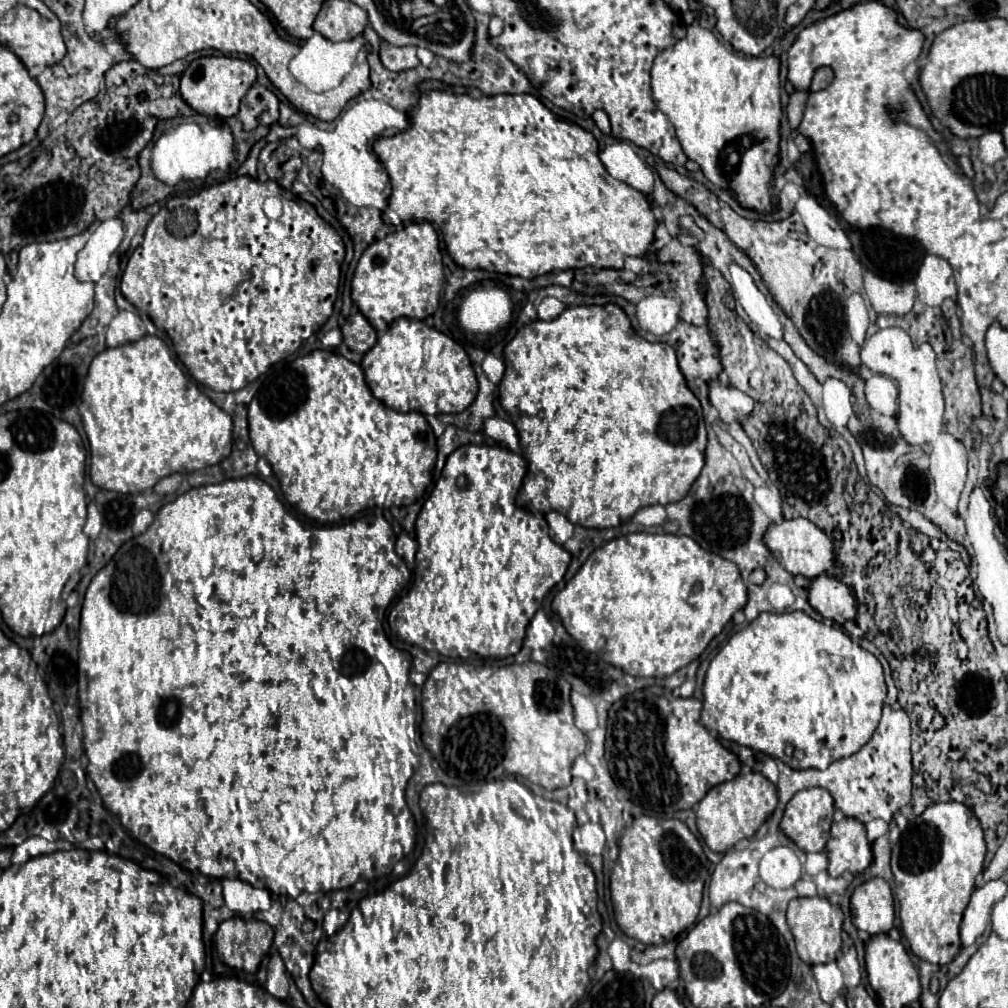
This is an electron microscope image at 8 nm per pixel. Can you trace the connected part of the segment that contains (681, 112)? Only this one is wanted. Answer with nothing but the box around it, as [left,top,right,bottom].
[650,23,780,213]

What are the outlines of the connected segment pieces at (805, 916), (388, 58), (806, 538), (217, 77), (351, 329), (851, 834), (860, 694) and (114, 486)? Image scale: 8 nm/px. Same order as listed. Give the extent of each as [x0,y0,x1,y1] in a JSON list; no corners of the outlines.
[[786,897,844,965],[380,41,420,71],[762,517,834,579],[180,57,256,117],[340,313,378,355],[826,819,872,877],[700,611,886,771],[80,335,232,493]]

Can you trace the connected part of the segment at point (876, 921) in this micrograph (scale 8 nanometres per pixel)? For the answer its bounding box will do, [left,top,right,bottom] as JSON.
[850,877,894,935]

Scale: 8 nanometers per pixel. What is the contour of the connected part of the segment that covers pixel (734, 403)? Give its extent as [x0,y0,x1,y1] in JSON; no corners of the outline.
[708,381,752,423]

